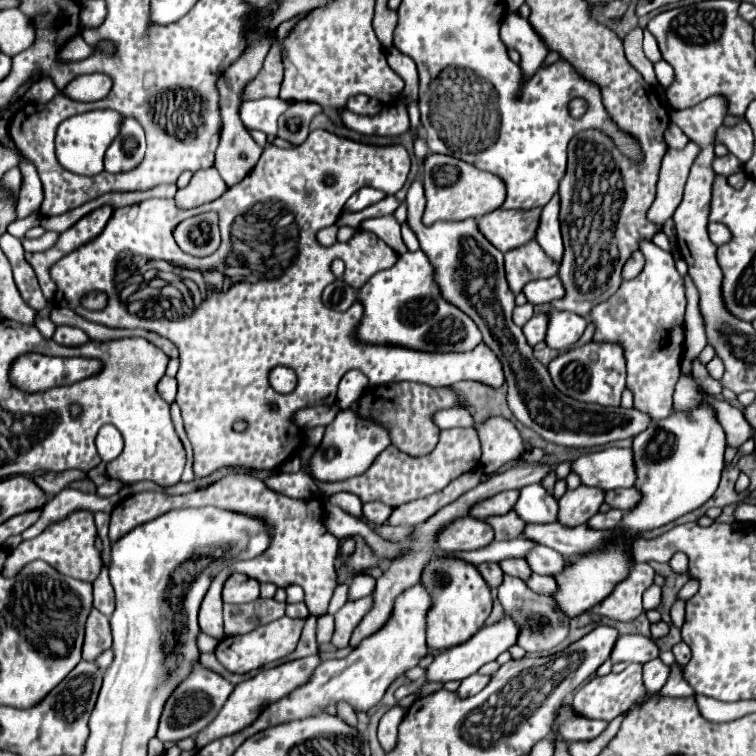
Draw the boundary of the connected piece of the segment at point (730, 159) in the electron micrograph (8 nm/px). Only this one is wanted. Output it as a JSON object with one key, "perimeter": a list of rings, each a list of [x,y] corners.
{"perimeter":[[[726,154],[726,156],[722,156],[722,158],[716,158],[716,162],[712,162],[712,170],[714,170],[718,176],[730,176],[730,174],[742,170],[742,162],[736,160],[736,156]]]}

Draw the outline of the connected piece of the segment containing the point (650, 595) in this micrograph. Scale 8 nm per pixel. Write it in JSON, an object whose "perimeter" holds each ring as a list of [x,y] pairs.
{"perimeter":[[[652,584],[646,592],[644,592],[644,610],[652,610],[658,608],[660,604],[660,586]]]}

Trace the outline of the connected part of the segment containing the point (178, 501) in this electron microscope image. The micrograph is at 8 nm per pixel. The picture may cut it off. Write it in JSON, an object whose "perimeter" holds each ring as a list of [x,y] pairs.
{"perimeter":[[[230,476],[224,480],[218,480],[214,486],[196,490],[190,494],[170,494],[172,504],[168,504],[168,510],[174,508],[190,508],[190,506],[218,506],[228,508],[234,512],[248,512],[250,516],[264,516],[268,524],[274,528],[274,540],[272,548],[264,552],[264,556],[258,556],[256,560],[238,560],[236,564],[230,564],[226,570],[222,570],[216,580],[212,580],[212,586],[200,606],[200,628],[214,636],[222,638],[222,586],[226,578],[232,572],[242,572],[258,582],[270,582],[278,588],[288,588],[290,584],[302,586],[306,594],[306,606],[312,616],[322,616],[328,610],[328,602],[332,598],[332,592],[336,588],[336,572],[334,572],[334,560],[338,552],[338,538],[332,536],[324,524],[322,524],[322,504],[320,500],[294,500],[288,496],[282,496],[278,492],[272,492],[266,488],[264,482],[248,476]]]}

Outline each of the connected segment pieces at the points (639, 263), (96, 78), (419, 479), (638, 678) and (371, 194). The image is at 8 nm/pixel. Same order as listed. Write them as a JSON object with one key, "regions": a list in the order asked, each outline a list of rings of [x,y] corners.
{"regions":[[[[634,252],[632,256],[630,256],[630,260],[626,262],[626,266],[624,266],[624,272],[622,272],[622,276],[624,276],[624,280],[630,280],[630,278],[634,278],[634,276],[638,276],[640,274],[640,270],[644,268],[644,254],[642,252]]],[[[84,74],[72,80],[72,84],[68,84],[64,94],[68,94],[78,102],[94,102],[106,98],[110,88],[112,80],[106,74]]],[[[450,428],[450,430],[442,430],[440,434],[440,442],[438,446],[428,454],[428,456],[408,456],[404,452],[400,452],[396,446],[388,446],[376,460],[374,464],[360,476],[342,480],[342,482],[320,482],[314,478],[313,481],[317,485],[319,492],[332,496],[334,492],[352,492],[356,494],[362,502],[372,502],[372,500],[380,500],[392,508],[398,508],[400,504],[406,504],[410,500],[416,498],[424,498],[430,496],[434,492],[440,492],[442,488],[446,488],[452,480],[456,480],[458,476],[462,476],[464,472],[476,470],[476,466],[480,464],[480,440],[474,428]]],[[[628,664],[626,670],[622,670],[620,674],[606,674],[606,676],[596,676],[592,678],[588,684],[584,684],[582,688],[578,688],[578,692],[574,694],[572,706],[576,712],[580,712],[582,716],[588,718],[598,718],[598,720],[614,720],[616,716],[620,716],[622,712],[626,712],[626,708],[630,708],[634,704],[636,698],[644,696],[646,688],[642,684],[642,666],[640,664]]],[[[362,188],[358,190],[348,202],[346,202],[346,210],[364,210],[368,208],[368,204],[376,204],[380,200],[384,200],[386,194],[382,190],[374,190],[374,188]]]]}

